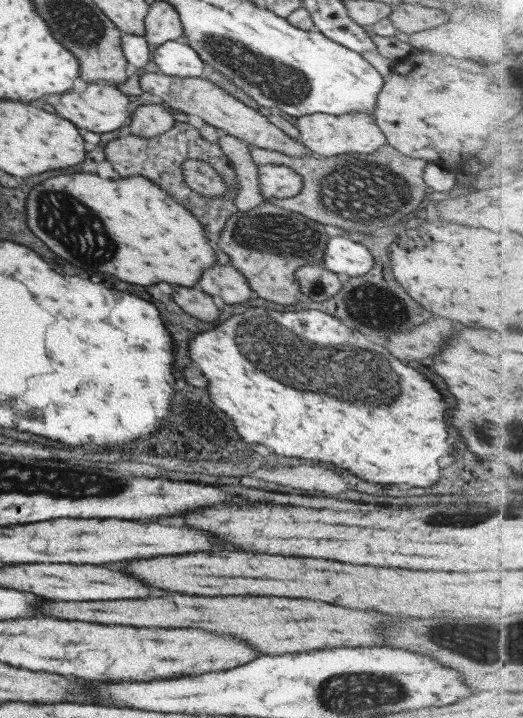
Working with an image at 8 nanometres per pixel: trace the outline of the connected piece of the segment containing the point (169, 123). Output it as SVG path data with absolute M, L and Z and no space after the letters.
M146 102L136 108L130 125L127 127L134 136L152 138L164 134L174 127L176 120L172 115L162 105Z

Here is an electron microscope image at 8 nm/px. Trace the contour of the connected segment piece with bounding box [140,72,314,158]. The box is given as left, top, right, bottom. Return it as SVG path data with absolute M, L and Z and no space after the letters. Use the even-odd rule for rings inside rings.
M147 72L140 77L140 87L148 94L160 96L172 109L184 112L189 116L199 115L204 123L212 124L221 133L230 134L240 140L245 140L254 147L275 150L294 158L314 154L314 152L310 152L308 147L300 143L298 139L288 136L280 128L274 126L261 110L257 111L246 106L245 103L238 101L227 91L214 85L210 80L203 79L202 77L176 77L160 72Z

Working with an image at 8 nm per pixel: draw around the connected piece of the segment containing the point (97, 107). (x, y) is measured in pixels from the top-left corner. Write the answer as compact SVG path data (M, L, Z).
M91 83L84 92L68 92L68 94L64 94L54 108L62 118L70 120L78 128L86 128L90 132L98 132L101 135L103 133L109 134L118 130L128 120L131 113L128 109L128 104L130 104L128 97L112 84Z

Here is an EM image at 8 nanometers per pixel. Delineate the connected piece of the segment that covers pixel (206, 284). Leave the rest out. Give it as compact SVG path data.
M212 266L202 274L200 288L211 297L220 296L225 304L242 304L252 298L246 278L232 266Z

